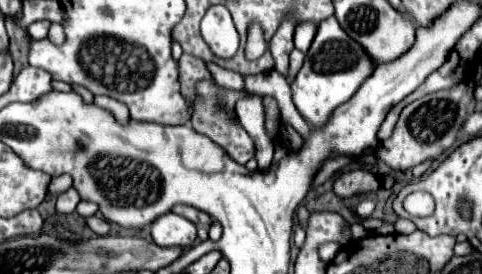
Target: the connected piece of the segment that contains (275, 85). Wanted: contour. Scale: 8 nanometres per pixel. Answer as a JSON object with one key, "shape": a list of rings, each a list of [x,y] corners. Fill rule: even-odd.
{"shape":[[[271,70],[271,72],[255,74],[255,76],[245,76],[245,90],[257,92],[263,96],[273,96],[281,108],[283,120],[291,122],[297,132],[309,132],[309,124],[297,114],[297,108],[291,100],[291,88],[285,76],[281,76],[279,72]]]}

